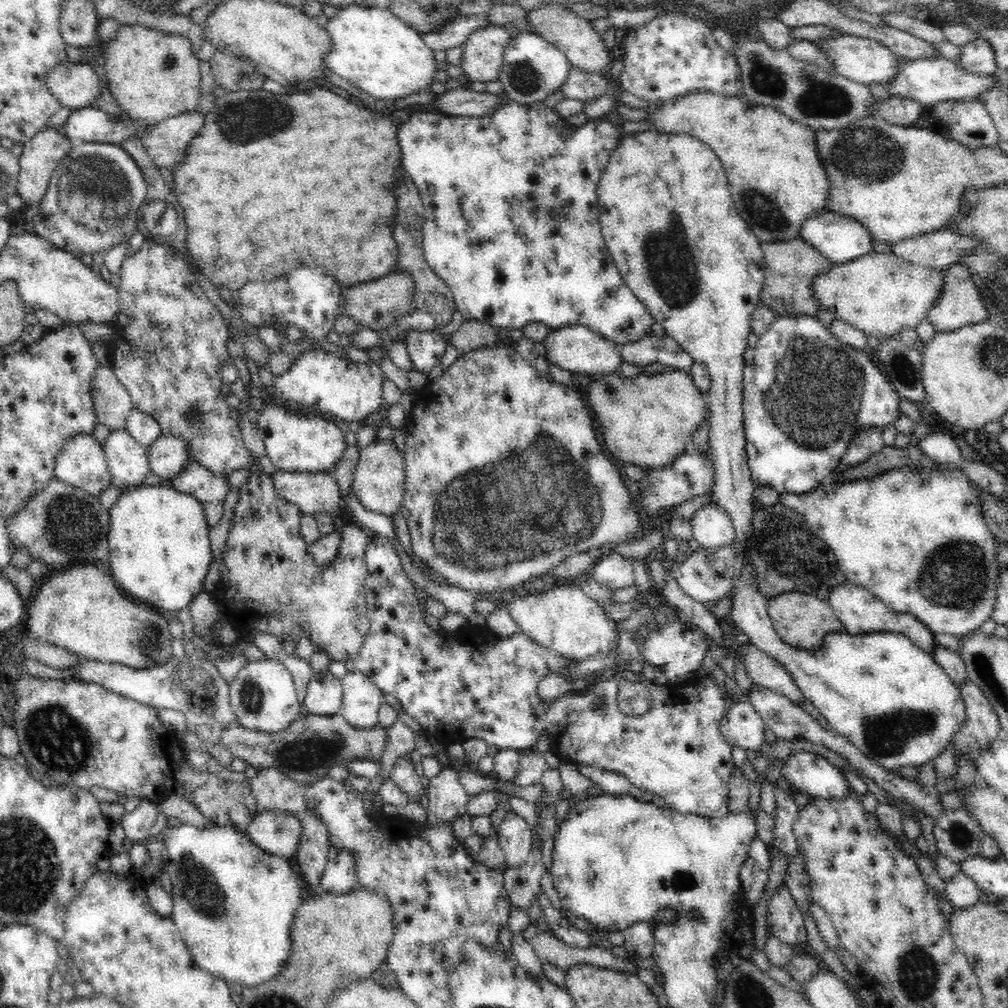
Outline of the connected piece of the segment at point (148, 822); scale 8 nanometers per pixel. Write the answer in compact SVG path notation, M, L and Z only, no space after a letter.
M149 800L140 801L134 810L126 810L120 823L125 830L127 843L145 843L158 813L158 805Z

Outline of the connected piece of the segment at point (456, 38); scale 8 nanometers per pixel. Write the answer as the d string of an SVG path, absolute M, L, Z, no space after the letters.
M487 14L460 16L452 23L448 23L442 31L423 33L422 37L430 48L436 51L448 51L464 45L464 42L466 42L472 32L480 28L486 28L488 25L490 23L488 23Z

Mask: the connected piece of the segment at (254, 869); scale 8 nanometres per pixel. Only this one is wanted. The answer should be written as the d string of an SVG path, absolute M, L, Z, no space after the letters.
M184 824L180 828L176 828L172 838L166 838L166 848L161 851L163 858L163 866L165 866L166 874L170 876L172 883L171 898L173 909L171 917L177 926L178 932L182 937L182 941L186 944L188 951L192 954L193 960L200 966L202 970L216 976L219 979L230 984L238 984L246 988L256 988L260 984L268 983L268 980L274 980L272 976L280 975L280 970L284 972L287 966L290 954L290 922L294 920L296 911L302 904L302 888L300 888L300 880L292 870L292 866L288 859L274 856L266 851L263 851L260 846L253 843L245 833L238 832L232 826L211 825L203 828L198 828L194 825Z

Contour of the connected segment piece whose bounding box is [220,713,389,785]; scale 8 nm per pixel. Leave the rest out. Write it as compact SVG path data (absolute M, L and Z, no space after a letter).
M338 713L332 716L310 714L292 721L288 728L281 729L280 732L262 732L237 724L223 730L220 744L228 748L233 757L241 758L257 770L280 770L300 785L322 779L328 775L332 766L348 768L354 760L368 759L380 762L386 747L388 727L379 721L372 728L356 728L355 725L348 724Z

